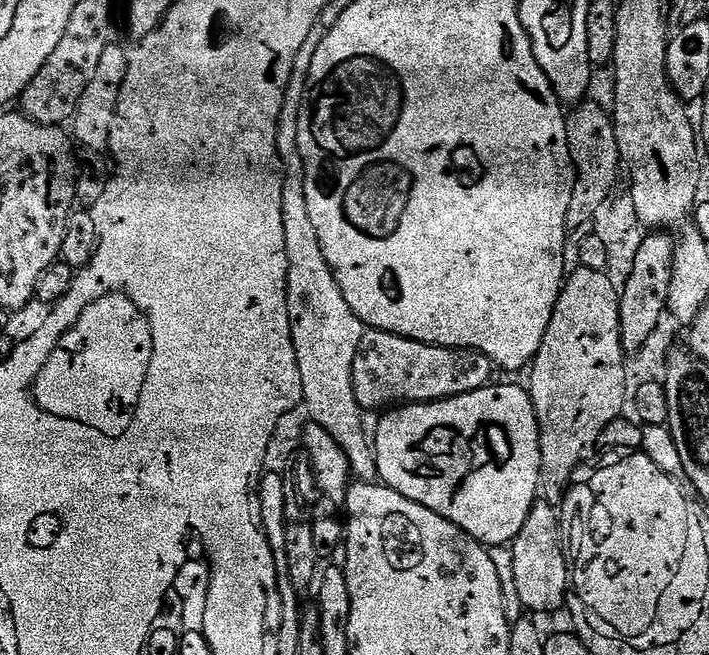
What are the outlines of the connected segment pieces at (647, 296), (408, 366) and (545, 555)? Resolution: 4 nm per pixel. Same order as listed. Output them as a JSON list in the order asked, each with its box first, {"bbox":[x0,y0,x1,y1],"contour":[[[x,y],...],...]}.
[{"bbox":[620,230,676,354],"contour":[[[656,230],[645,235],[642,247],[638,249],[638,255],[630,261],[628,279],[623,281],[620,293],[620,345],[625,353],[636,354],[654,334],[654,330],[661,327],[663,316],[668,312],[668,295],[670,294],[670,282],[672,281],[672,255],[676,252],[673,237],[667,231]]]},{"bbox":[352,330,493,410],"contour":[[[368,330],[362,342],[358,342],[358,354],[354,354],[352,385],[361,409],[384,410],[401,402],[445,400],[463,392],[473,392],[493,379],[492,372],[492,361],[480,352],[439,348],[393,332]]]},{"bbox":[510,500,570,609],"contour":[[[538,500],[510,546],[516,589],[523,609],[561,609],[565,605],[568,598],[566,592],[570,590],[570,564],[564,551],[564,541],[557,507],[545,500]]]}]

